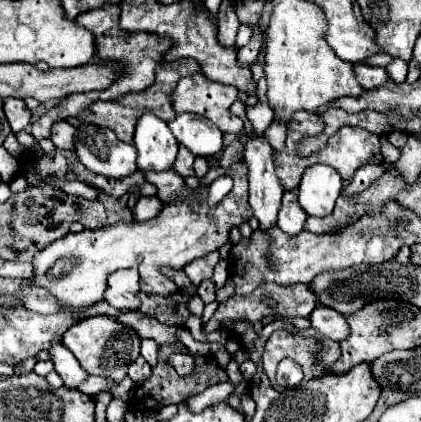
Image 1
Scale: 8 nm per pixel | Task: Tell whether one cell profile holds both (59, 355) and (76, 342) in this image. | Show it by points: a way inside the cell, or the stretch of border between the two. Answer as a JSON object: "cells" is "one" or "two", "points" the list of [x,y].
{"cells":"two","points":[[61,340],[62,343],[74,354],[74,357],[78,359],[78,363],[80,363],[82,369],[84,369],[86,373],[89,373],[89,375]]}

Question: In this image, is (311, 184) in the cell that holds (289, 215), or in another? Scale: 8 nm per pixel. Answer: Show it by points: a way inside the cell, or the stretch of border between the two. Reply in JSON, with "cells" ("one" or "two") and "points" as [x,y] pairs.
{"cells":"two","points":[[297,190],[300,207],[302,207],[302,209],[304,209],[304,211],[306,211],[306,213],[309,216]]}

